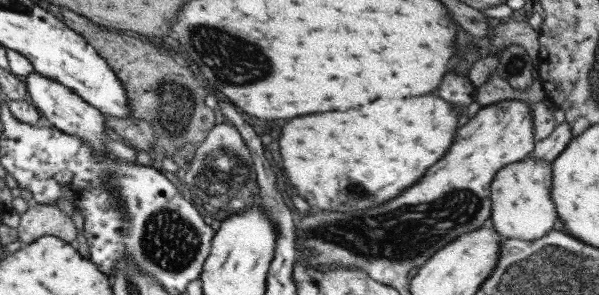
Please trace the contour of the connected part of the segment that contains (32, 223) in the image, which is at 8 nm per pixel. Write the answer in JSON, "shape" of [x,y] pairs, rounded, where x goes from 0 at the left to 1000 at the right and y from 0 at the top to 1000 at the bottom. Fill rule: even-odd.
{"shape":[[[90,695],[48,698],[43,719],[33,729],[35,759],[28,773],[32,814],[42,827],[55,824],[62,807],[78,793],[119,824],[129,803],[129,776],[119,742],[98,702]]]}

